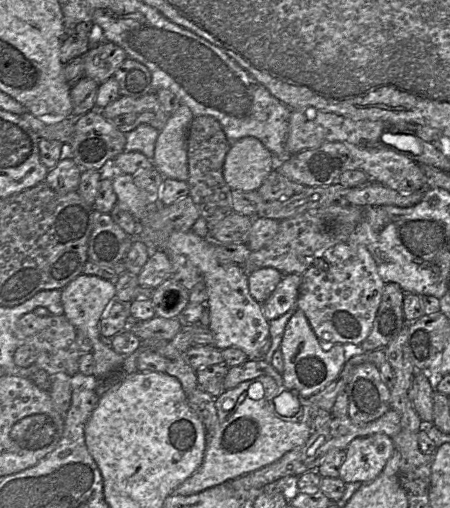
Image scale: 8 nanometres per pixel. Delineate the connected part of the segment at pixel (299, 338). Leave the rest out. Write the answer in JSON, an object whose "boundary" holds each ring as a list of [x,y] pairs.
{"boundary":[[[297,309],[287,322],[280,350],[283,356],[283,385],[296,390],[299,396],[310,397],[322,391],[341,372],[346,362],[344,344],[320,342],[311,328],[304,312]]]}

